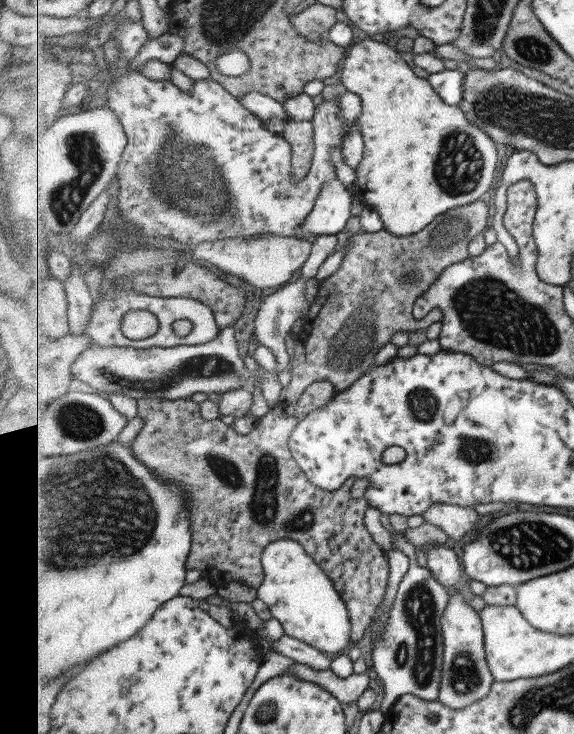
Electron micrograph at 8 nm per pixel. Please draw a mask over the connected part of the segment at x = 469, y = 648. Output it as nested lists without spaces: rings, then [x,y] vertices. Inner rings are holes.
[[[455,593],[450,596],[446,614],[442,618],[444,634],[444,663],[442,668],[442,685],[438,700],[449,708],[467,708],[490,694],[494,684],[486,657],[485,634],[480,613],[475,612],[466,603],[463,594]]]

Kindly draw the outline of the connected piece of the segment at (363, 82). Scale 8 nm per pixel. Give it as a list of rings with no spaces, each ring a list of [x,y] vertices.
[[[365,40],[352,46],[345,58],[341,80],[349,92],[363,99],[363,113],[358,118],[366,143],[363,162],[353,182],[356,196],[381,215],[387,230],[399,236],[417,234],[447,211],[470,205],[481,199],[495,183],[499,153],[494,139],[471,122],[459,105],[447,104],[428,79],[419,78],[410,60],[403,60],[397,48]]]

